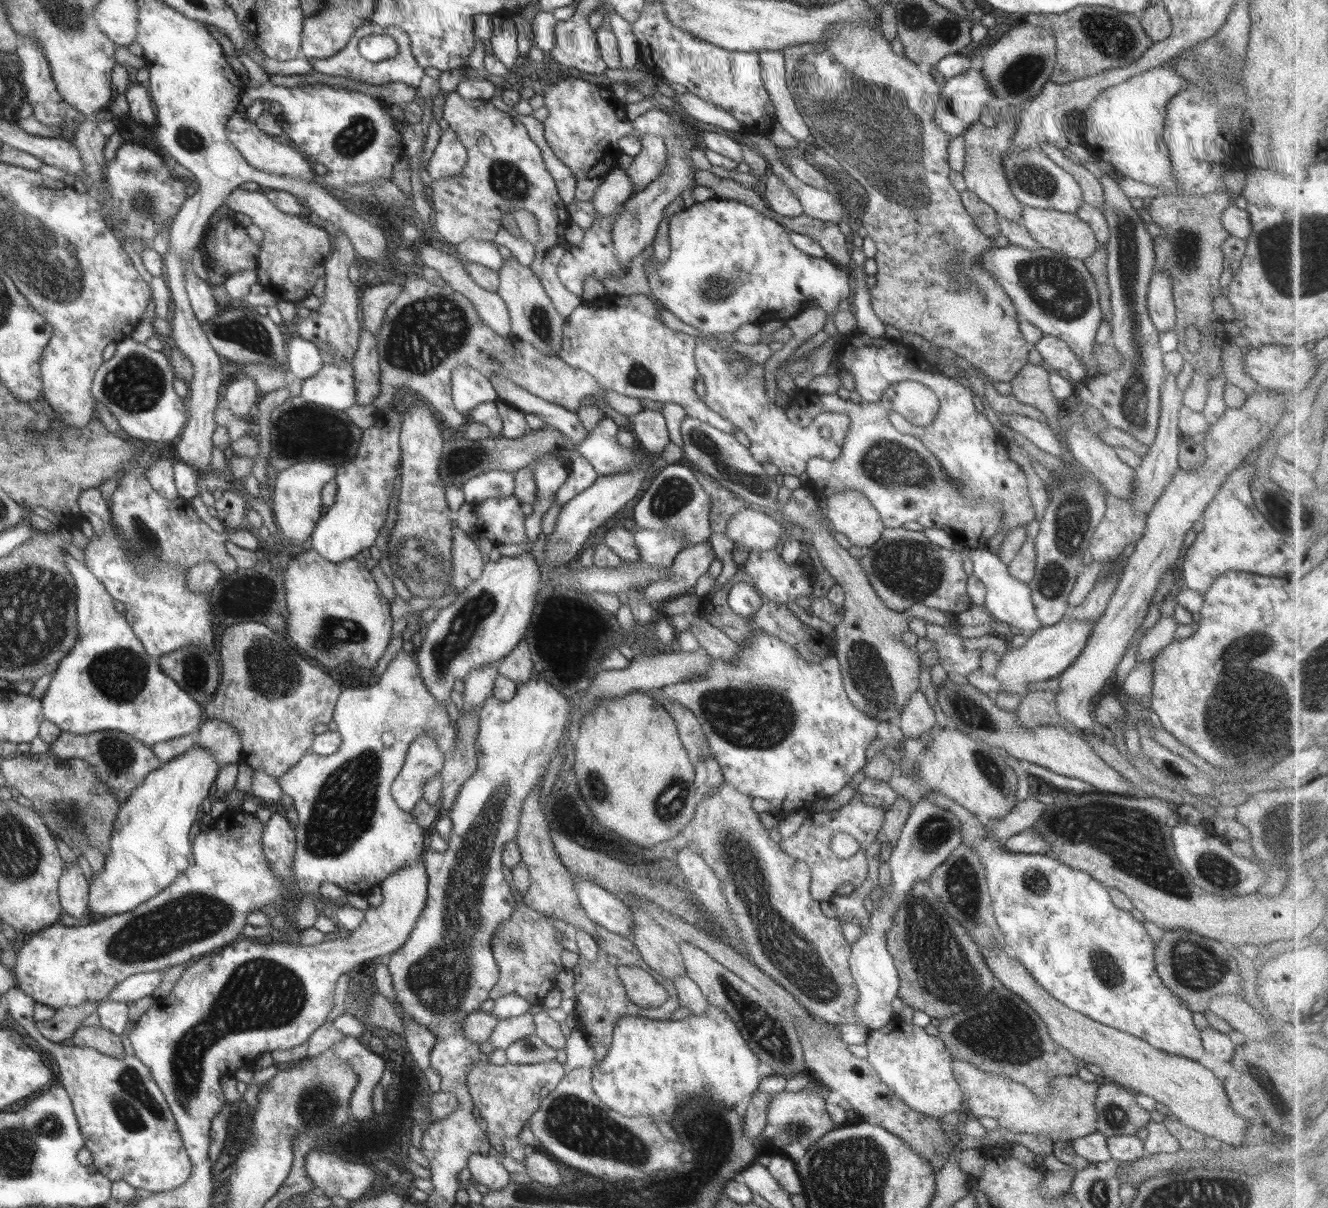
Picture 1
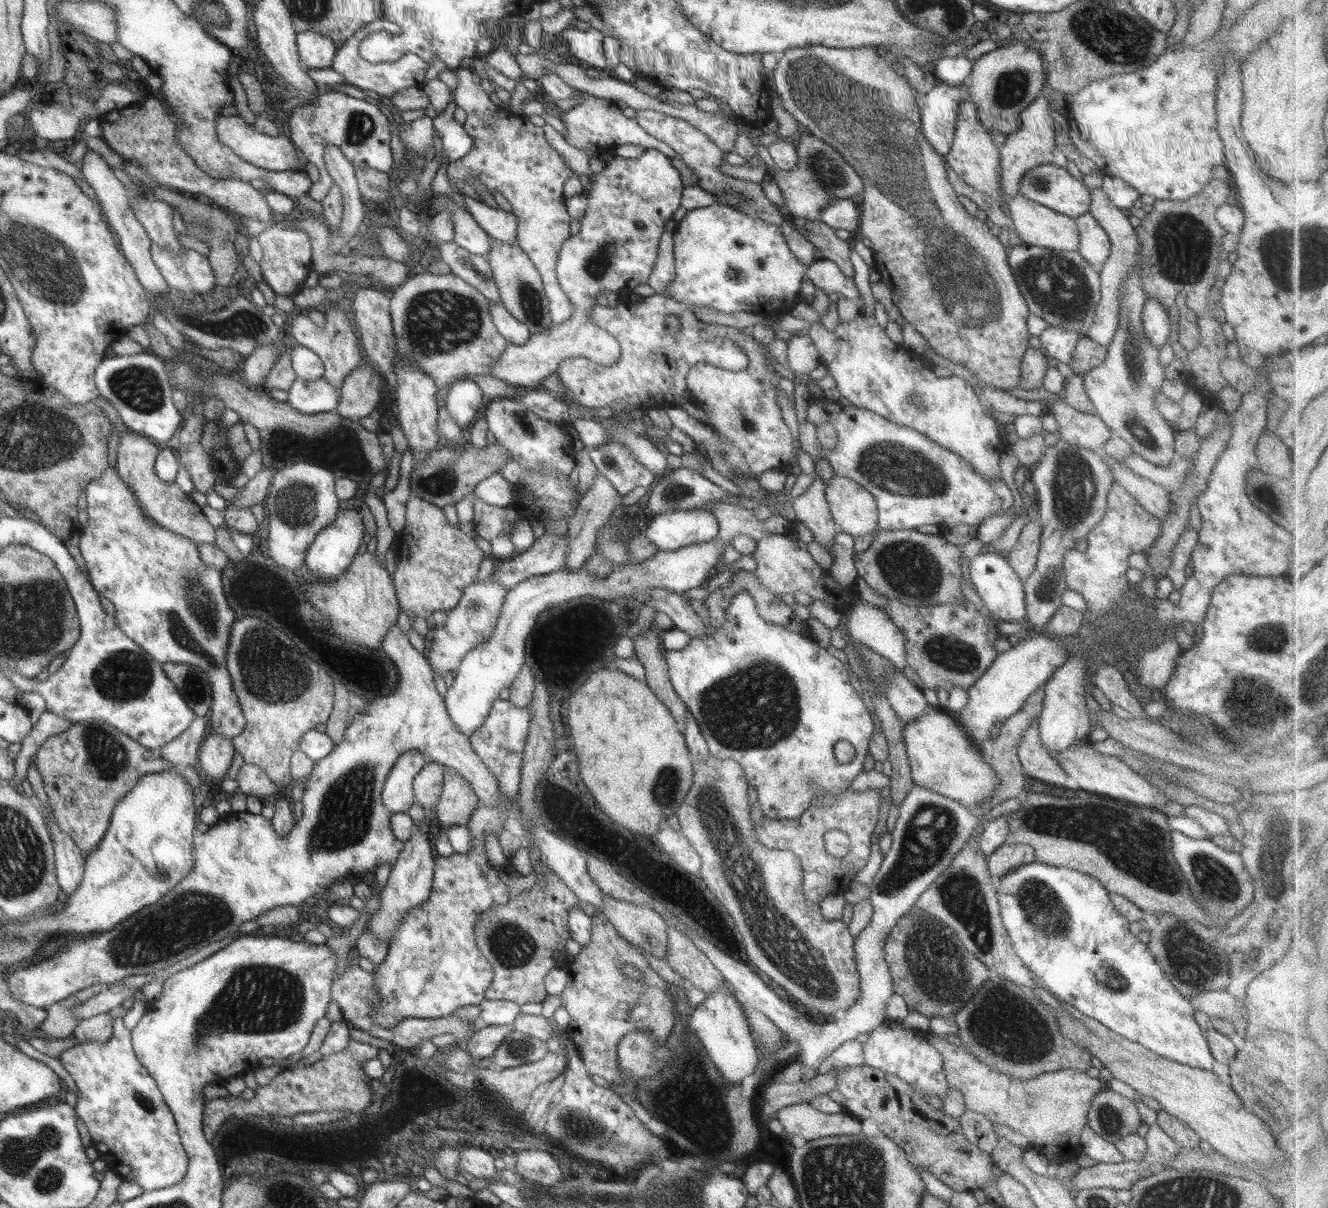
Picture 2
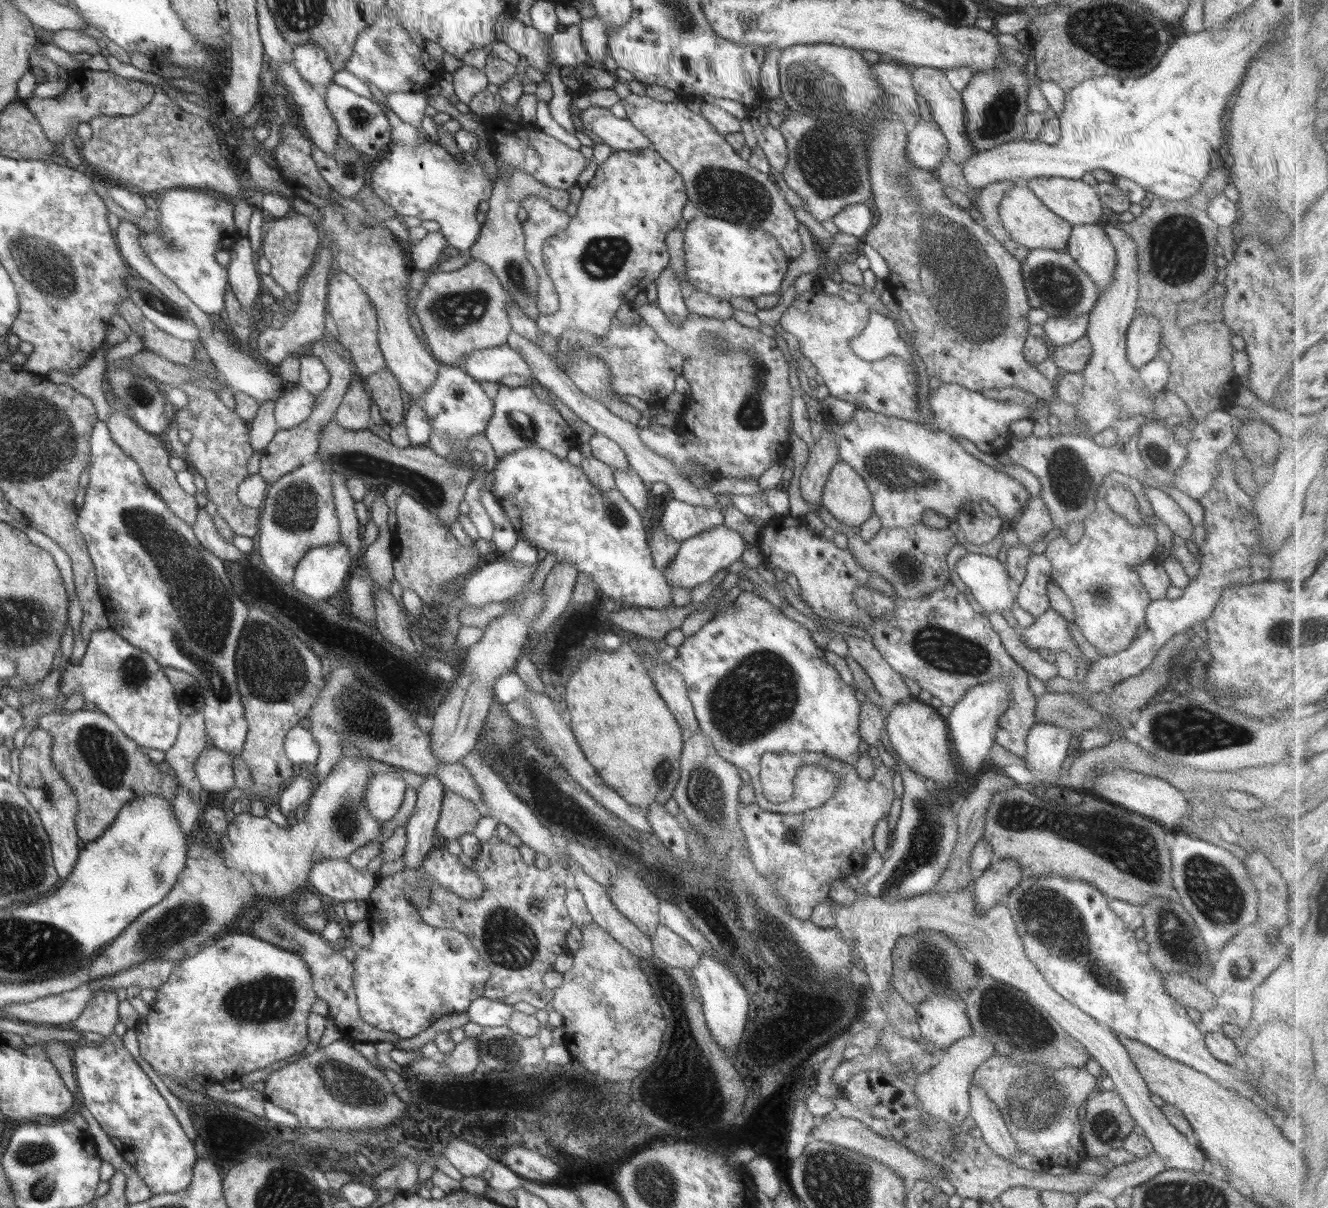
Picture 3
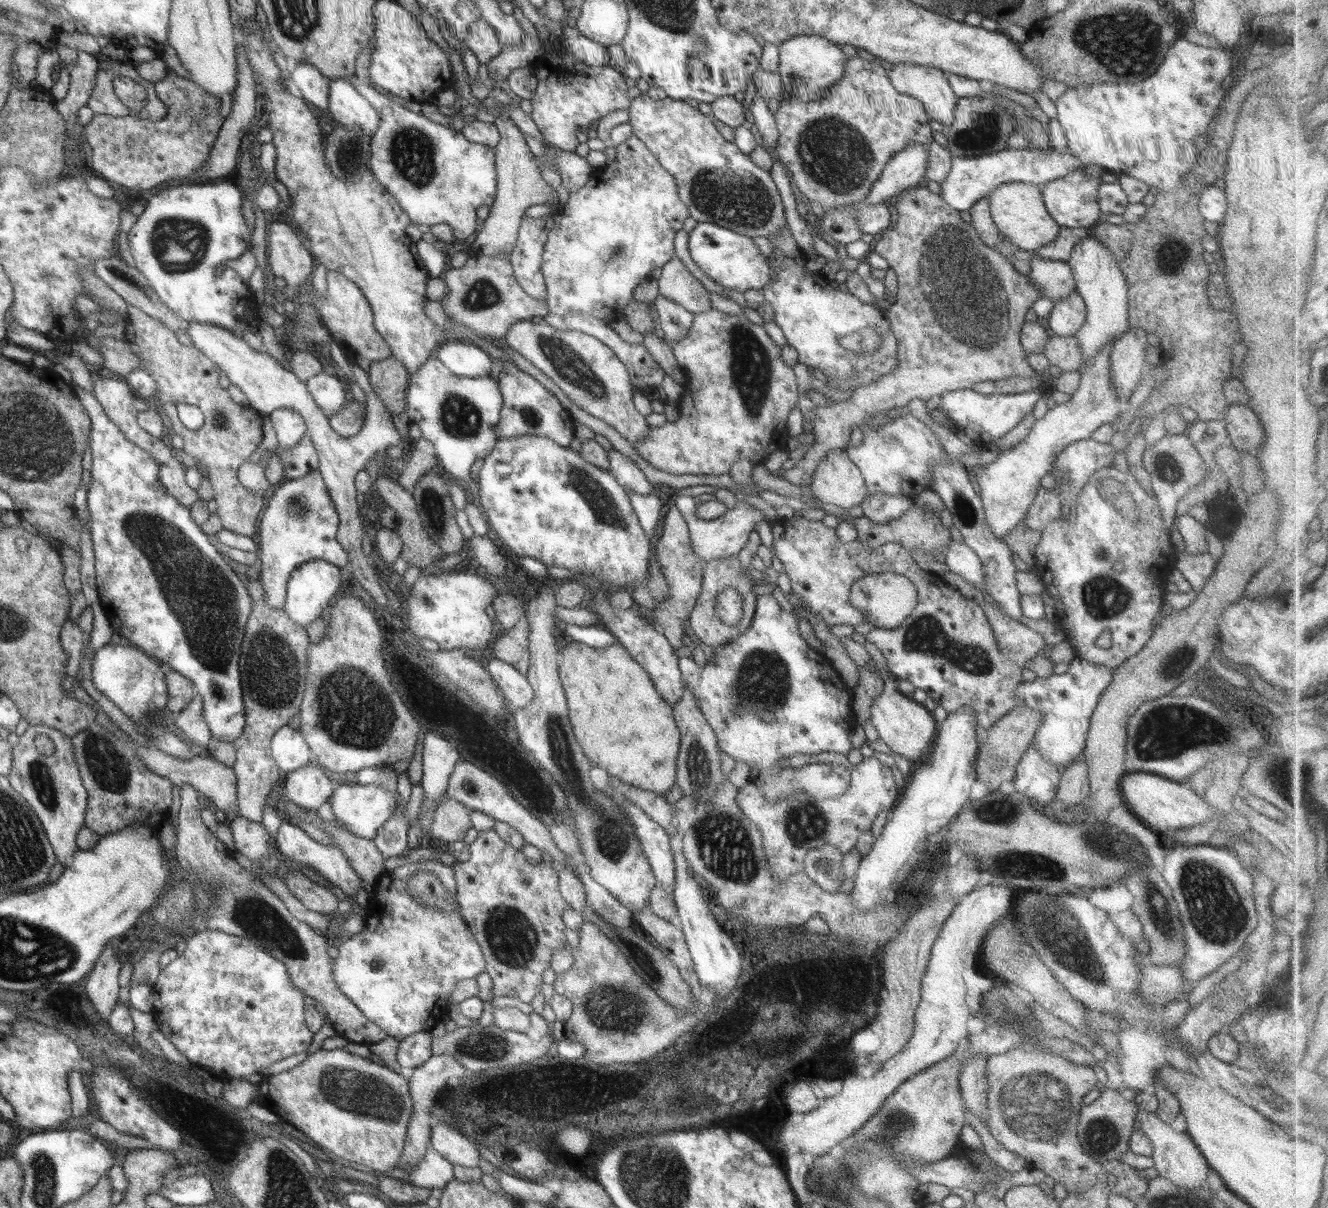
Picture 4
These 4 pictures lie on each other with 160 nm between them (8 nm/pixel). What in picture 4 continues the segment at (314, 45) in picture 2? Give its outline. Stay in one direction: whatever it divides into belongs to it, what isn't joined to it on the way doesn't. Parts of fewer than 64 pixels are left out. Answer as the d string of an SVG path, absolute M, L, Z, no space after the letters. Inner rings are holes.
M302 61L296 65L290 78L300 90L302 99L306 100L320 117L323 117L328 116L331 82L320 74L320 71L312 63Z

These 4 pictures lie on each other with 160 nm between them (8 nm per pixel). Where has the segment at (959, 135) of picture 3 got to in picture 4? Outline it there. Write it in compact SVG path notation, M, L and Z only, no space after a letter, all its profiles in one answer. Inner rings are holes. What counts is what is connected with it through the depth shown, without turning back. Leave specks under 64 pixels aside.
M905 63L887 65L892 86L900 94L918 99L930 115L945 128L955 121L954 109L959 99L947 80L947 74L934 67Z

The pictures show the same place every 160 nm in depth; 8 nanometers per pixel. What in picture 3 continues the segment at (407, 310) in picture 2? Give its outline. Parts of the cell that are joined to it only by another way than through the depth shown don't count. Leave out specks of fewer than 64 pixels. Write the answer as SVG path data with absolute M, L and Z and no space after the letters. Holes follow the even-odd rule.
M473 259L464 267L451 272L433 269L424 286L412 301L418 327L428 339L432 354L440 362L460 367L474 350L494 348L507 342L511 324L507 306L517 305L504 290L500 279L484 262Z

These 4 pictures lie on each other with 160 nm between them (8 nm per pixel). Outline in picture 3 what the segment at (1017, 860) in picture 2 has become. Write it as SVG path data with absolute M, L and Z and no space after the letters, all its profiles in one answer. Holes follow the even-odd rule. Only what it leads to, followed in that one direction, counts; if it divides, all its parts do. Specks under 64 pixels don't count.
M1013 858L994 860L982 876L973 882L975 910L984 914L992 906L1004 903L1009 892L1024 878L1020 865Z

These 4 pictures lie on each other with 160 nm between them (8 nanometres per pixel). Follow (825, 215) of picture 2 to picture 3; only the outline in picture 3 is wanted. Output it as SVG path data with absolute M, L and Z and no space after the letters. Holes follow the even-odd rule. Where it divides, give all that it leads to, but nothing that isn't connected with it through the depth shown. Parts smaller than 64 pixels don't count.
M854 203L845 206L835 217L832 217L832 222L841 232L861 237L872 228L876 218L867 205Z

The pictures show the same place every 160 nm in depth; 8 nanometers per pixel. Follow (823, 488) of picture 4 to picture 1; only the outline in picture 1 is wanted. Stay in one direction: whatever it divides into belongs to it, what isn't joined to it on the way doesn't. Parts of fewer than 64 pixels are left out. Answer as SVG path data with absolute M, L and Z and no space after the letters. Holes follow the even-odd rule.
M846 490L827 499L826 516L833 528L844 534L854 546L860 546L865 551L880 540L886 526L880 513L863 493Z

